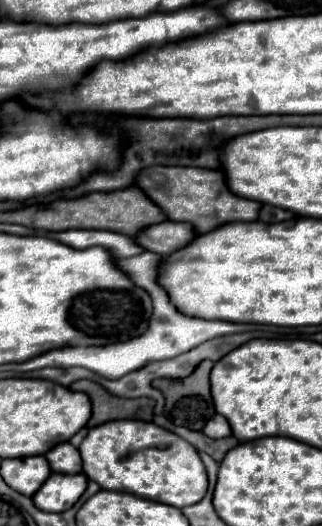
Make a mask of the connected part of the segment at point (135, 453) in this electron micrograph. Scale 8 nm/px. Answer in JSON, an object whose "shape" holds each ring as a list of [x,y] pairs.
{"shape":[[[110,421],[88,431],[80,445],[82,471],[102,489],[126,491],[172,507],[202,501],[208,491],[206,469],[198,451],[182,437],[146,421]]]}

